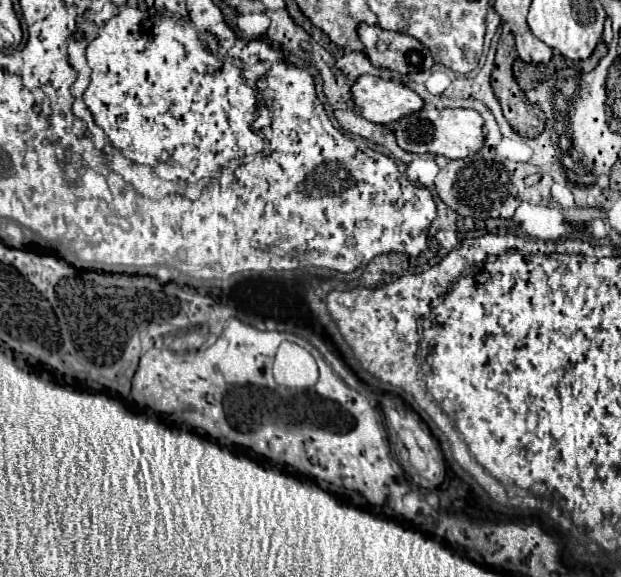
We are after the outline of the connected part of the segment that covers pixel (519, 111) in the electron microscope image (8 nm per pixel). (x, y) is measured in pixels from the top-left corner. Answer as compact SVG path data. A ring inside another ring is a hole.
M502 31L502 37L498 41L498 49L496 49L496 59L494 59L494 71L492 71L492 89L494 95L500 99L504 117L508 119L508 123L512 123L512 129L522 135L522 137L538 137L544 131L544 113L540 111L538 105L530 103L526 99L526 95L522 93L522 89L518 87L518 83L514 81L512 75L512 63L516 57L516 47L514 47L514 35L510 31Z

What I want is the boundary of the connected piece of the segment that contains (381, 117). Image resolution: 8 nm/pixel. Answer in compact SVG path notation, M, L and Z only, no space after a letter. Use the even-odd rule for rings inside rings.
M360 75L350 87L350 95L360 115L380 125L394 123L402 115L416 113L424 107L424 101L412 89L374 75Z

